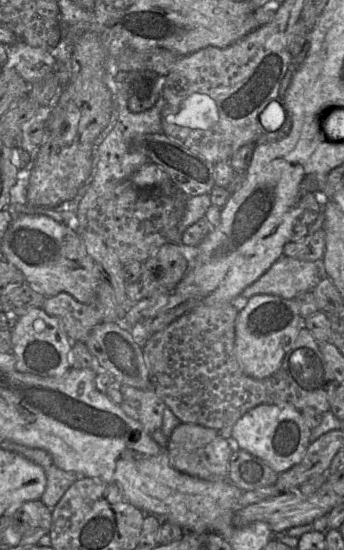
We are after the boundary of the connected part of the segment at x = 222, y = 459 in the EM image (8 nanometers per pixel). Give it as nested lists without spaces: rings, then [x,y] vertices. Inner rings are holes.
[[[181,423],[171,433],[166,451],[173,467],[202,480],[227,479],[232,448],[214,429],[197,424]]]

